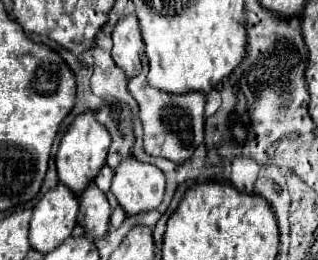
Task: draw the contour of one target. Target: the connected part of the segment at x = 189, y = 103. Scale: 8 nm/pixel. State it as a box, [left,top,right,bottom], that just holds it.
[128,64,204,164]

